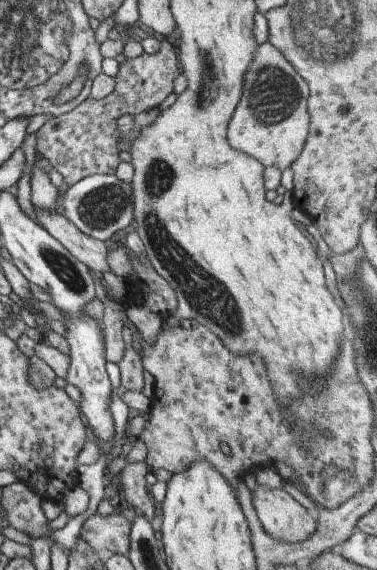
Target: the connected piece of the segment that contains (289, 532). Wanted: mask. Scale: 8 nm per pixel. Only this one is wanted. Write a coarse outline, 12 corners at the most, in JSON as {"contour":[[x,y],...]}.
{"contour":[[255,482],[251,506],[263,531],[301,542],[312,512],[282,488]]}

